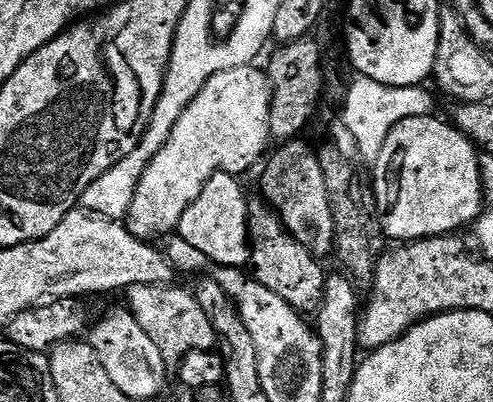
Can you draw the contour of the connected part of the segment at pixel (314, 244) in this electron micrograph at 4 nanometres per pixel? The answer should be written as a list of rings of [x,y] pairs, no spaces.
[[[294,139],[282,144],[281,149],[273,158],[270,156],[264,162],[265,174],[261,177],[260,196],[269,202],[269,205],[276,211],[277,217],[285,224],[285,230],[295,240],[303,245],[309,253],[318,259],[325,259],[325,256],[334,252],[334,232],[331,203],[328,199],[327,184],[324,183],[324,175],[320,163],[317,161],[314,150],[309,150],[304,145],[304,140]]]

